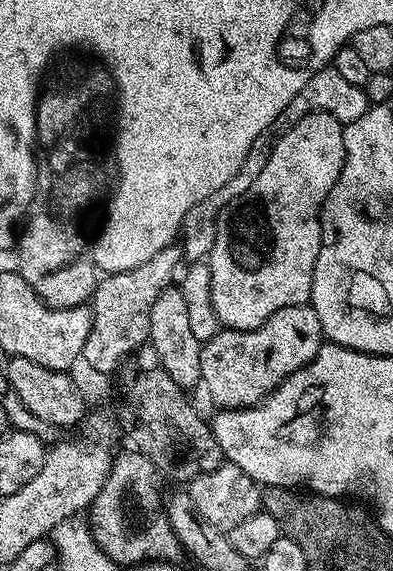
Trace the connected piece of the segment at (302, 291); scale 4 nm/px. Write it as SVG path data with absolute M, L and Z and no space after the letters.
M310 113L274 143L268 163L233 205L218 215L216 243L208 258L212 275L212 307L228 329L255 329L284 307L309 302L316 255L322 242L322 204L344 167L343 125L327 113Z

